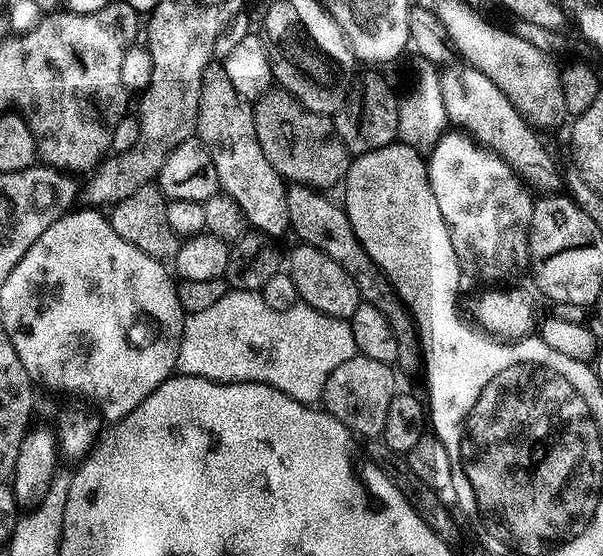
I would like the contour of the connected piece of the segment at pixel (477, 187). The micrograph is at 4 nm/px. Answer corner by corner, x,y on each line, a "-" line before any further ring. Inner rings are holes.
444,131
440,137
431,146
430,152
427,154
428,162
428,178
430,179
430,191
434,191
434,200
438,203
438,208
442,210
442,219
446,219
446,227
450,231
450,243
454,243
454,255
458,259
461,270
465,274
468,273
472,277
477,277
480,281
504,281
500,283
512,283
515,277
520,277
523,273
527,274
530,269
532,256
530,255
530,223
532,222
532,207
534,204
534,193
526,184
526,181
520,173
499,156
499,154
488,148
487,145
481,144
475,137
464,131
454,131
458,133
450,133

